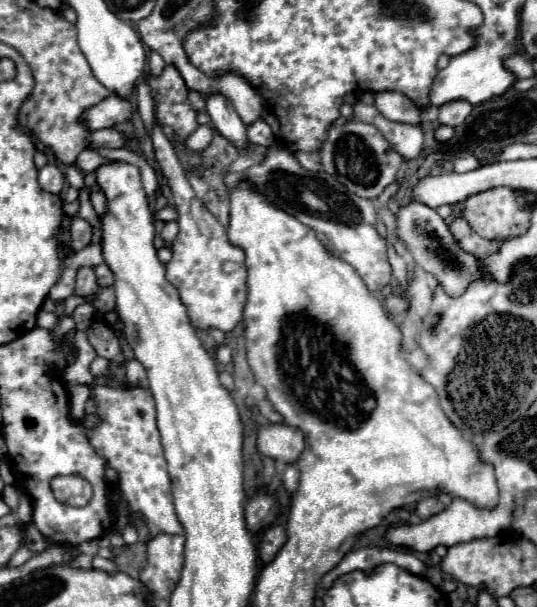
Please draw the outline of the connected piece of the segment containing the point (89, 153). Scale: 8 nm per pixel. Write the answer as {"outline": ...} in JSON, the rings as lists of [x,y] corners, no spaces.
{"outline":[[[86,148],[80,156],[78,156],[78,160],[76,160],[76,166],[80,168],[80,170],[84,170],[84,172],[94,172],[96,168],[100,168],[102,164],[112,164],[108,158],[102,158],[96,150],[90,150],[90,148]]]}

